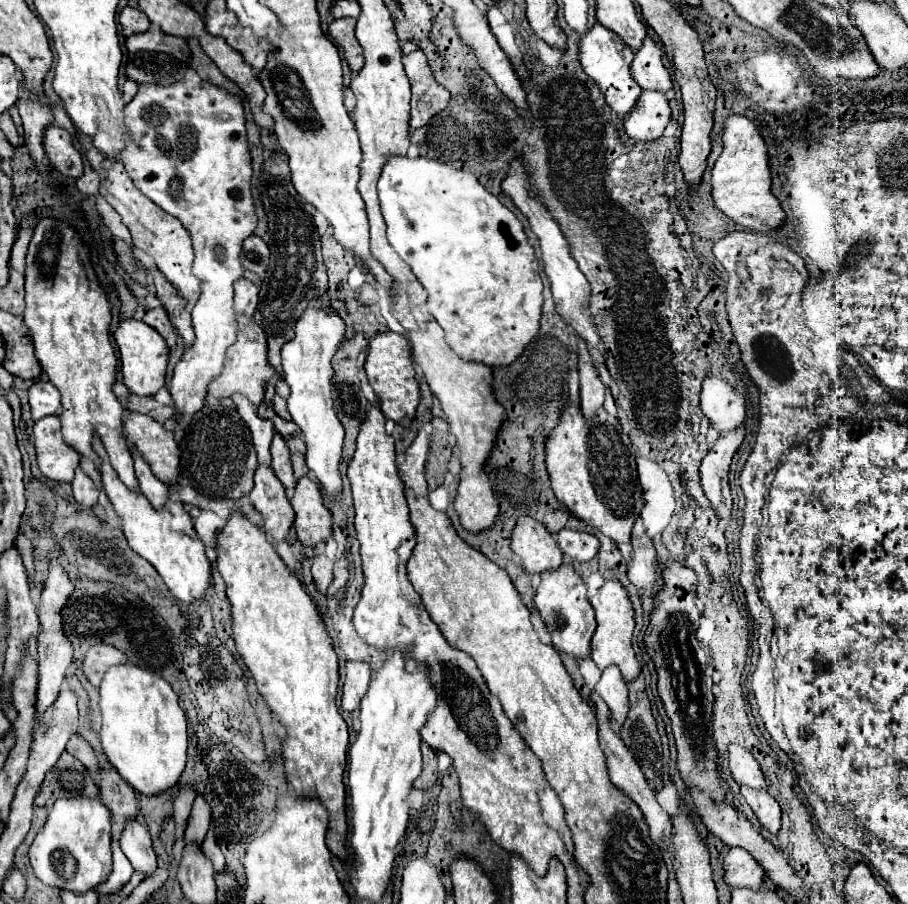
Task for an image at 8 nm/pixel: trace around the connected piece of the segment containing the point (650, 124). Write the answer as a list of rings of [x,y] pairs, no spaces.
[[[643,92],[637,108],[633,108],[633,116],[629,116],[623,126],[629,138],[637,142],[653,142],[663,136],[669,122],[671,108],[667,98],[659,92]]]

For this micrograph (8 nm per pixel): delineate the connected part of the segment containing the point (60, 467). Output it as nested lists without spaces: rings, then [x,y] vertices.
[[[45,416],[35,422],[35,450],[43,476],[57,482],[71,482],[79,466],[79,454],[61,436],[61,422],[57,416]]]

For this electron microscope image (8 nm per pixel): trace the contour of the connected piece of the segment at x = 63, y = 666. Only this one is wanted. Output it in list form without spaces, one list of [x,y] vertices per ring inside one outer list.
[[[57,558],[49,560],[49,574],[45,578],[45,588],[41,592],[41,604],[37,608],[39,622],[41,622],[41,632],[37,636],[37,662],[39,662],[39,688],[37,688],[37,720],[41,718],[41,712],[45,712],[47,706],[51,706],[61,690],[61,684],[65,680],[67,668],[73,662],[73,644],[63,632],[63,622],[61,622],[61,610],[65,602],[69,600],[75,584],[69,580],[65,568],[57,562]]]

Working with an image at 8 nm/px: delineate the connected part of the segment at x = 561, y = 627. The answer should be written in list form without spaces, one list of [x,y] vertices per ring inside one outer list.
[[[563,562],[561,568],[547,570],[541,574],[541,584],[537,586],[537,594],[535,594],[535,606],[551,634],[555,648],[575,658],[585,658],[589,654],[589,642],[597,626],[595,612],[593,606],[589,604],[587,586],[581,574],[569,562]]]

